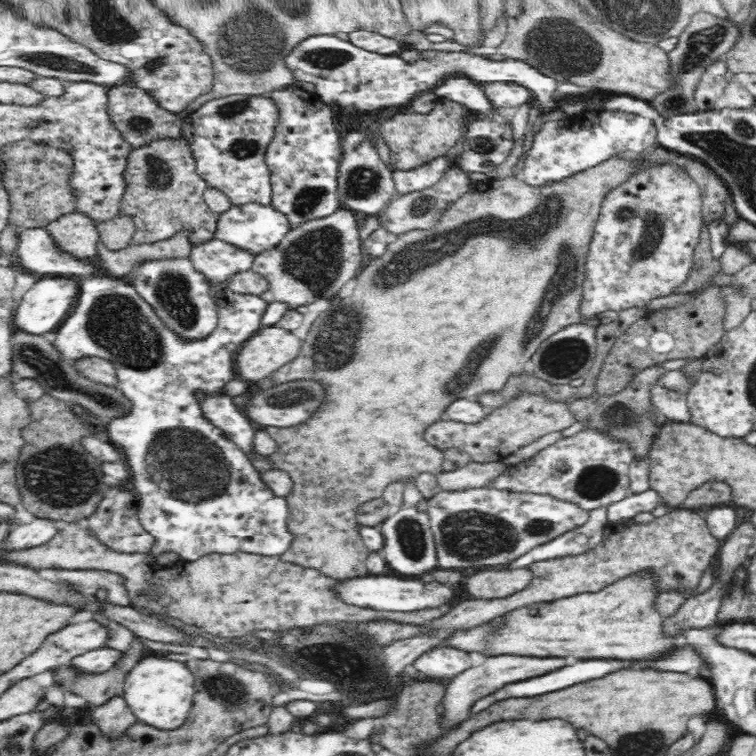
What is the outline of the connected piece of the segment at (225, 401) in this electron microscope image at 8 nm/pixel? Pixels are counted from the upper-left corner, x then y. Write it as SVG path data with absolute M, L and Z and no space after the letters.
M220 392L220 396L212 395L212 400L204 400L202 412L208 412L208 421L222 429L242 451L248 455L258 471L270 470L268 459L256 453L254 449L254 426L242 416L242 412L234 406L230 395Z

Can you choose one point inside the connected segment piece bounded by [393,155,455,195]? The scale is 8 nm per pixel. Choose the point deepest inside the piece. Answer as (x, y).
(423, 177)

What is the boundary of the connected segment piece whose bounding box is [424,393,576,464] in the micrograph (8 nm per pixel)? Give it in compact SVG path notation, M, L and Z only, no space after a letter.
M517 394L512 397L512 400L492 410L488 417L477 421L476 424L448 421L444 418L432 424L424 436L432 447L442 452L448 449L459 449L467 452L472 457L472 461L482 464L488 461L500 461L545 434L570 428L576 422L576 417L572 415L569 405L565 401L552 401L544 394Z

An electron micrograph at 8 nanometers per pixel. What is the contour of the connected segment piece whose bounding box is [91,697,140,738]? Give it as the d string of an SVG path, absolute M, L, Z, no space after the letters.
M114 697L107 703L91 710L93 719L106 736L120 738L130 725L140 722L122 697Z

